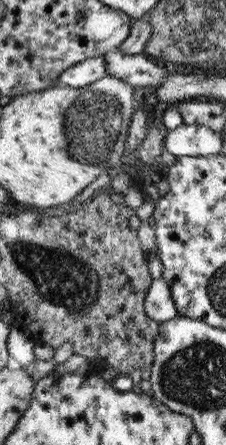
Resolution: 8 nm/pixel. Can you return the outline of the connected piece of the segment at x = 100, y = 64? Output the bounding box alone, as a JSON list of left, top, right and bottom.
[56,56,107,87]

